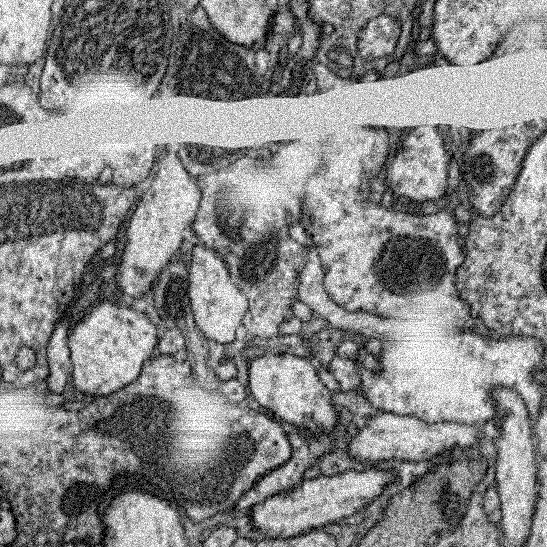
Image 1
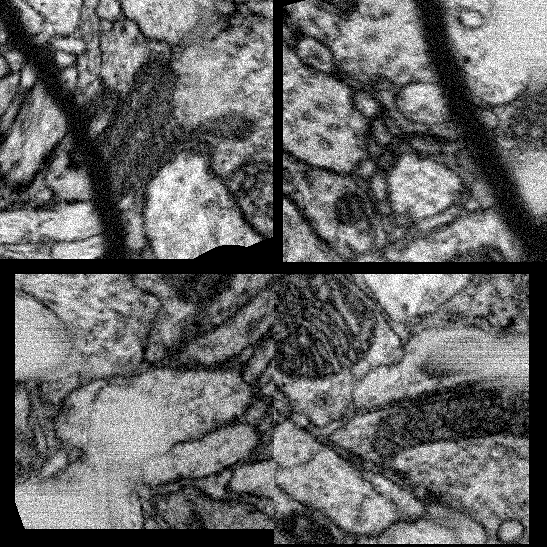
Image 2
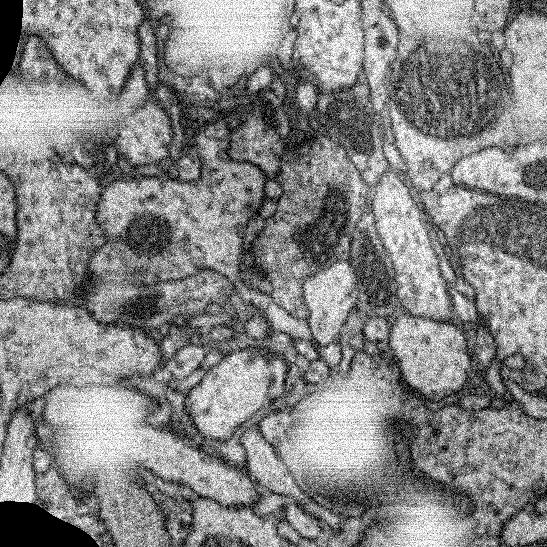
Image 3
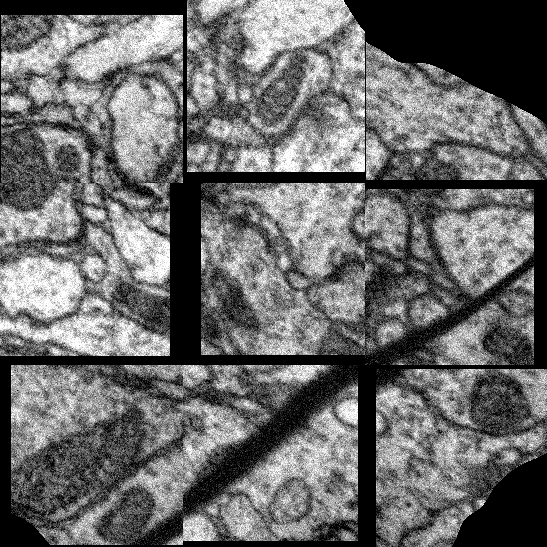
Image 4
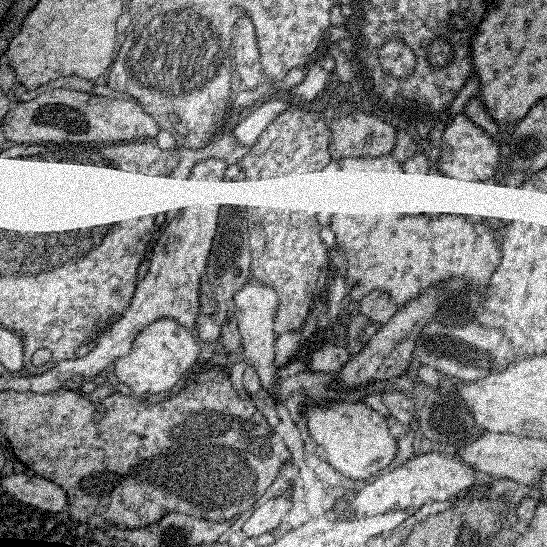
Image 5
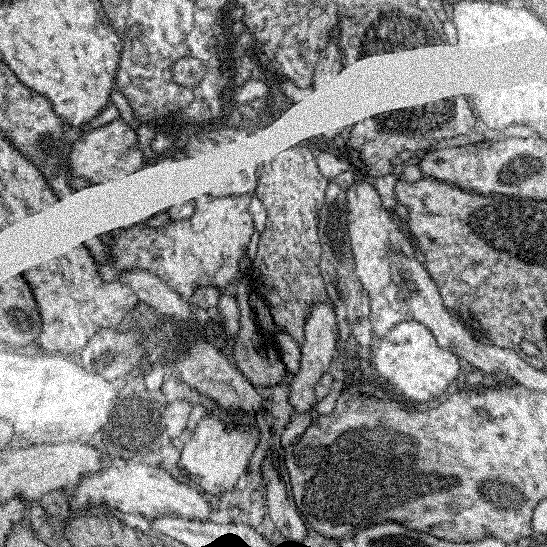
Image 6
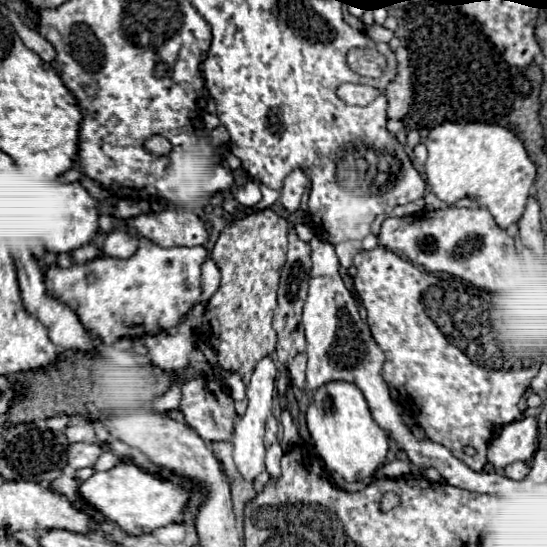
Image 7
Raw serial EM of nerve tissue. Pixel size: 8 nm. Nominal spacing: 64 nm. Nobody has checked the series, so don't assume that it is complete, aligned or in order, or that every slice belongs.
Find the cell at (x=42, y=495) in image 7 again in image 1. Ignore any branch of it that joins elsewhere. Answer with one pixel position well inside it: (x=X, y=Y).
(x=322, y=501)

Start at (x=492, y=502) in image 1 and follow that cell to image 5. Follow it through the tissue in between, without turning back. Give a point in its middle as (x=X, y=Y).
(x=525, y=510)

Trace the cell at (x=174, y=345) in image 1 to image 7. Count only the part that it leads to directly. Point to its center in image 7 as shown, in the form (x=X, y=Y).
(x=298, y=372)

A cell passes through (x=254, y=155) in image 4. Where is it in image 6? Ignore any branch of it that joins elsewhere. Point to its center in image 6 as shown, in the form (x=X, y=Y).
(x=207, y=297)

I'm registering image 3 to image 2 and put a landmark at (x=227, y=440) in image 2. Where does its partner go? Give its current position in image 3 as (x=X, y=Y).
(x=140, y=400)

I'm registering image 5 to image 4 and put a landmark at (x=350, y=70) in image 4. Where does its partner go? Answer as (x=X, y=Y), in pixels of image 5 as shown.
(x=516, y=322)

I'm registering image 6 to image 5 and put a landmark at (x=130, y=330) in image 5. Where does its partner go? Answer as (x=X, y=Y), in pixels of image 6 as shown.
(x=440, y=324)

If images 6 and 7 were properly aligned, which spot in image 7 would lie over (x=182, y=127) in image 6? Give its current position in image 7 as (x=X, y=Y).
(x=146, y=198)

